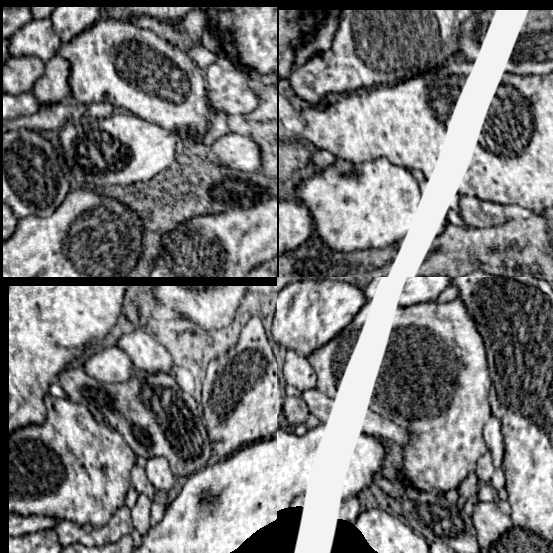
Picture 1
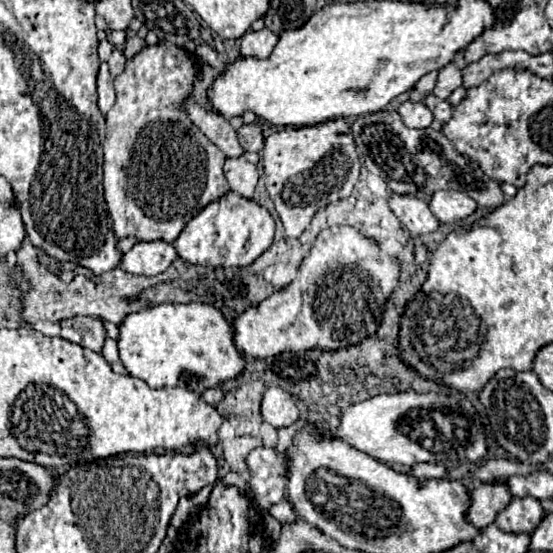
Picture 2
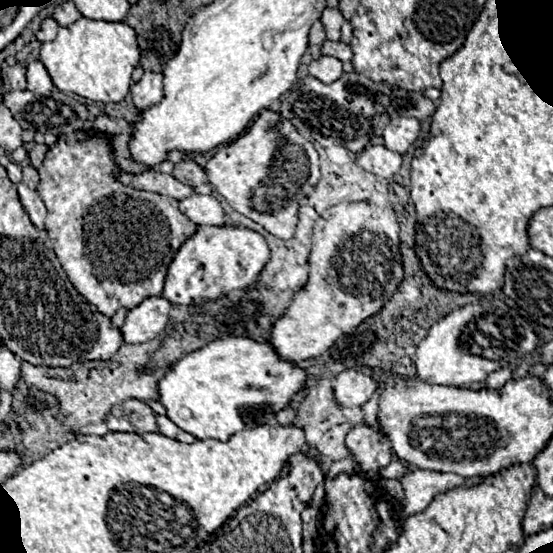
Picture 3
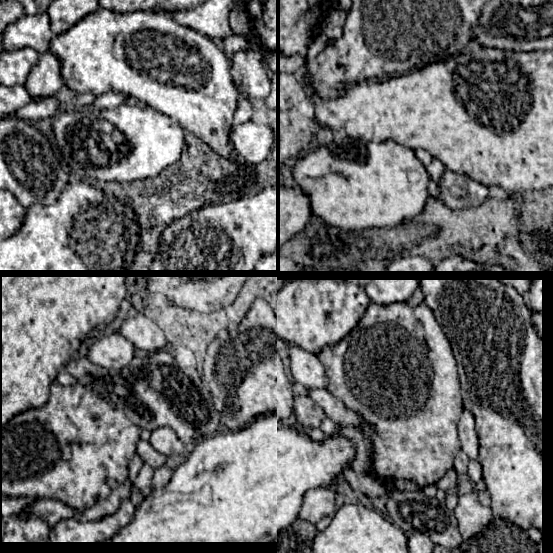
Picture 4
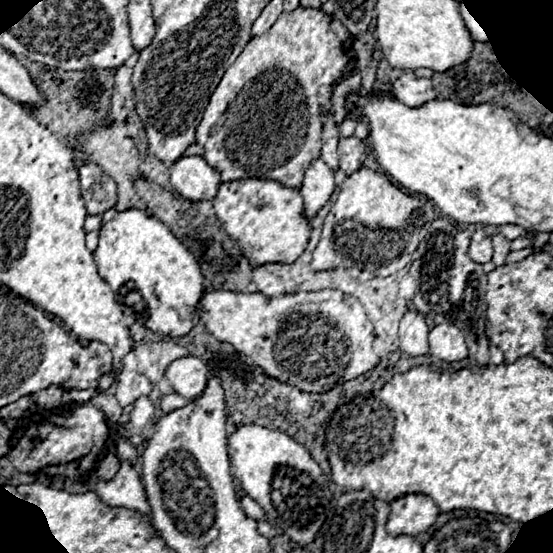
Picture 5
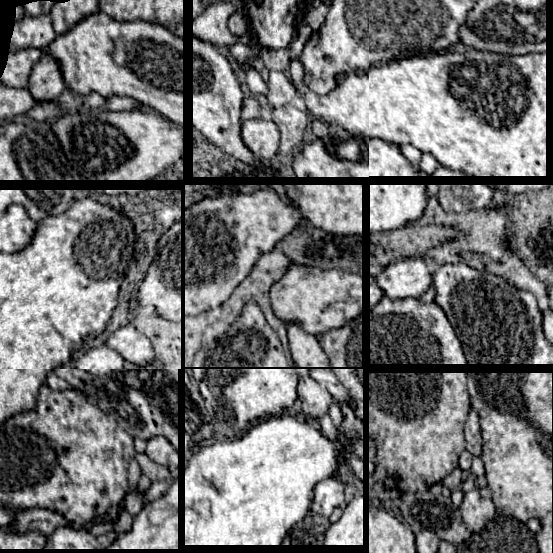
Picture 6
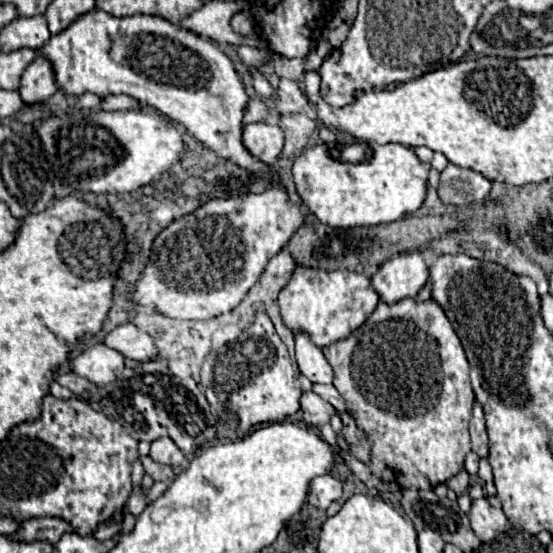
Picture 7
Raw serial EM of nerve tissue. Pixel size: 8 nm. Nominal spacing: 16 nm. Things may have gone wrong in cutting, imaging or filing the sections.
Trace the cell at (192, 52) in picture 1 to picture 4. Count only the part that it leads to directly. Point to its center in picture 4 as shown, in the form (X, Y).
(234, 43)

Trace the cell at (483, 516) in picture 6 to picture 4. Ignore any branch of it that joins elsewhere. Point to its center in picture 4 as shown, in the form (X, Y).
(472, 517)

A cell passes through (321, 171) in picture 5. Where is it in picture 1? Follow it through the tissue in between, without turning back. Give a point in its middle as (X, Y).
(297, 371)

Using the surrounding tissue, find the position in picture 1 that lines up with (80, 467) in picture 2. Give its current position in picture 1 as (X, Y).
(434, 64)

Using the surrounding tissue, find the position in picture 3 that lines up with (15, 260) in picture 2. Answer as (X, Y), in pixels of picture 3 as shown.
(26, 387)

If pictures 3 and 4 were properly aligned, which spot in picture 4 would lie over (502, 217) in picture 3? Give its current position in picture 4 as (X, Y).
(38, 244)

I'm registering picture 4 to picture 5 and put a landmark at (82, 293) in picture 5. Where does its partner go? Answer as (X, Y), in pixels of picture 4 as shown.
(388, 115)

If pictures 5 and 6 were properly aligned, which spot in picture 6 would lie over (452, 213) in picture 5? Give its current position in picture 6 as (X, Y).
(210, 449)

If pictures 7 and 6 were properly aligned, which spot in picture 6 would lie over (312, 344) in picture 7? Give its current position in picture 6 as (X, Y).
(305, 332)

